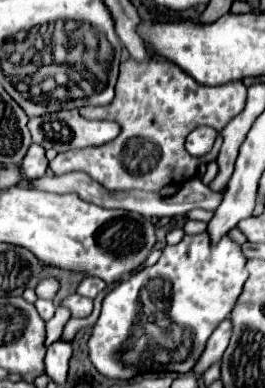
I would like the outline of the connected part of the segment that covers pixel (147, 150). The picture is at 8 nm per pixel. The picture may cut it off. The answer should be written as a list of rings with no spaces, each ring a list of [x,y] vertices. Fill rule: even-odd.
[[[125,60],[119,68],[119,80],[115,86],[115,98],[107,106],[83,106],[81,116],[89,120],[115,120],[121,124],[121,136],[111,146],[93,150],[71,150],[57,154],[49,168],[61,176],[67,172],[83,170],[95,182],[107,190],[147,190],[159,192],[167,184],[187,182],[197,174],[199,163],[209,163],[217,158],[221,148],[221,134],[215,140],[211,152],[201,158],[191,156],[185,150],[185,138],[197,126],[211,126],[221,132],[231,118],[245,106],[247,86],[243,82],[227,82],[221,86],[203,86],[185,74],[169,60],[135,62]],[[169,174],[169,180],[167,180]]]

